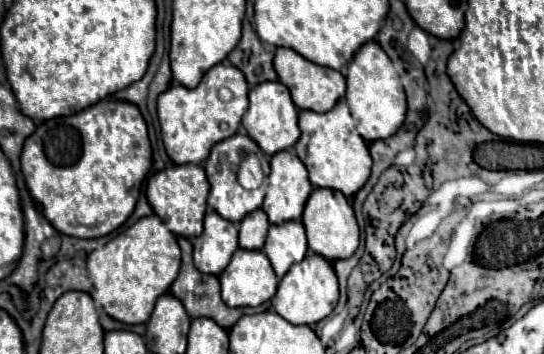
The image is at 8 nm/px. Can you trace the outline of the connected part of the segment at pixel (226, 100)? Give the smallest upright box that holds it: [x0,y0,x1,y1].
[157,63,249,163]

